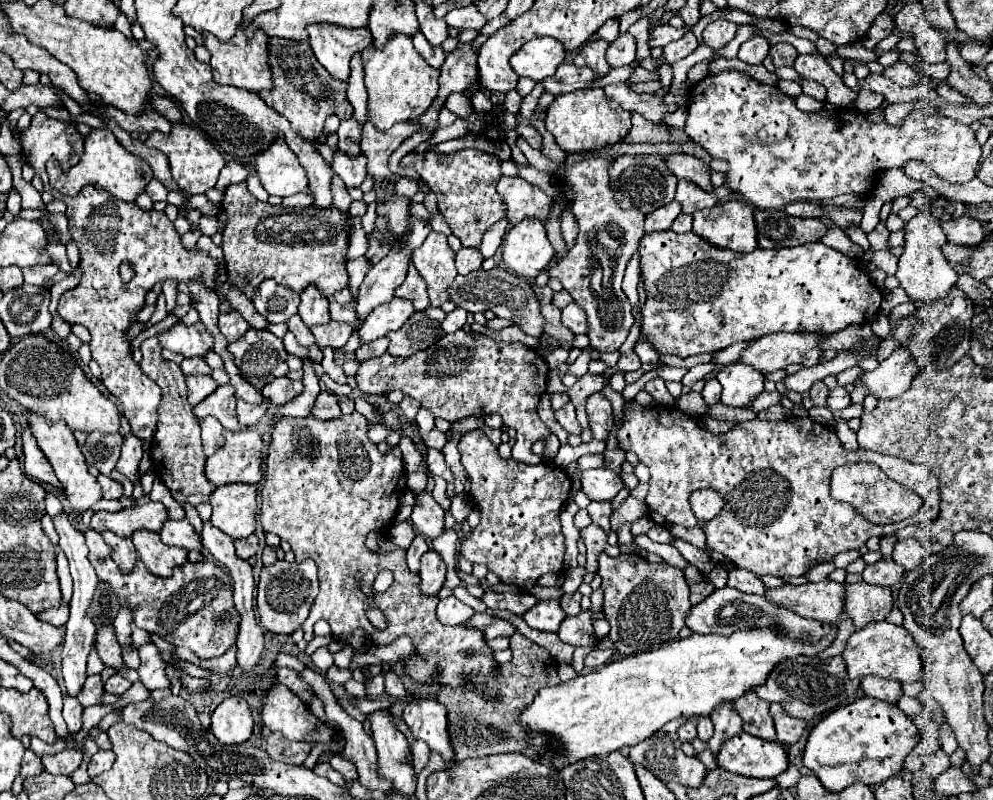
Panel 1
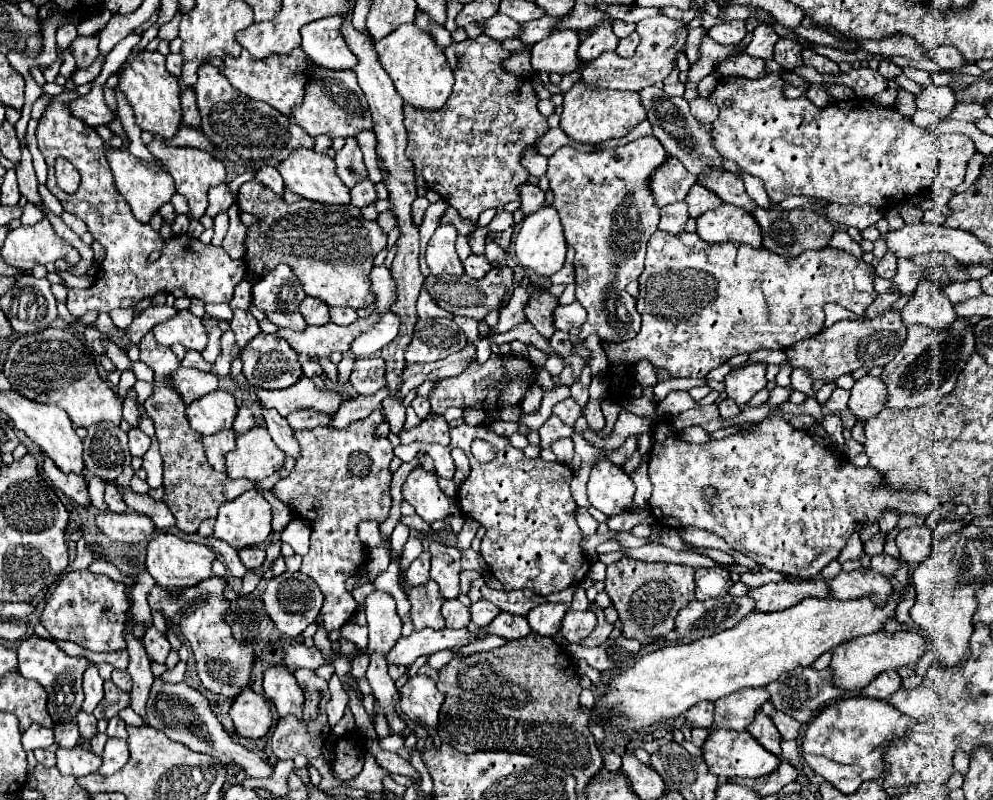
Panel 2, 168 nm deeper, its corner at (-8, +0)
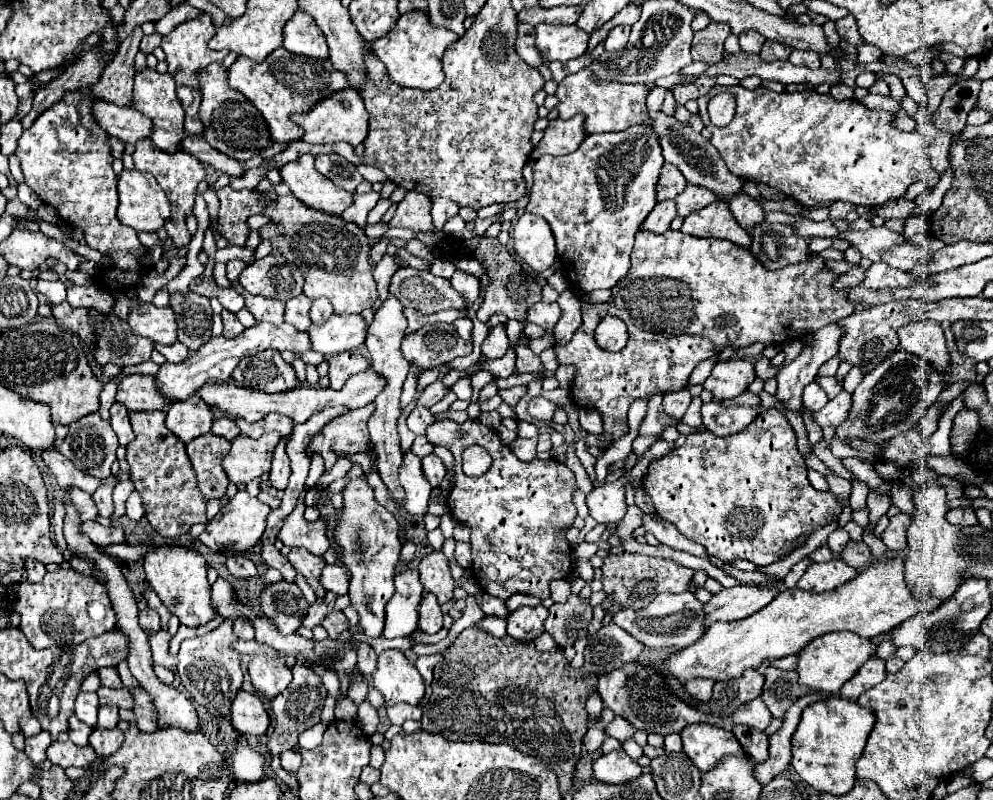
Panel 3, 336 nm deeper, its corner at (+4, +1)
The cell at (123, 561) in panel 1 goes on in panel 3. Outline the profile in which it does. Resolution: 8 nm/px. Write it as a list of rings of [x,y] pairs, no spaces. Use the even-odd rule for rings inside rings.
[[[133,687],[129,689],[129,693],[133,695],[133,713],[137,719],[137,727],[141,731],[157,731],[157,725],[153,725],[153,705],[149,701],[149,693],[145,693],[141,687]]]

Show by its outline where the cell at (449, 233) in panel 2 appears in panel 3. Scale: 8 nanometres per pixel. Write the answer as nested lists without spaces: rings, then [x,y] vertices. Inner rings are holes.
[[[433,197],[433,207],[431,207],[431,215],[433,215],[433,227],[437,231],[443,231],[443,225],[447,223],[447,219],[451,219],[453,215],[459,213],[459,207],[443,197]]]

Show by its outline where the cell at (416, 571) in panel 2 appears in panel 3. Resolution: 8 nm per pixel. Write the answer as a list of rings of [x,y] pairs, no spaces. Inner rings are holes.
[[[405,567],[395,579],[395,595],[385,607],[385,629],[383,637],[405,637],[417,629],[419,621],[419,601],[423,597],[423,585],[419,581],[419,571]]]

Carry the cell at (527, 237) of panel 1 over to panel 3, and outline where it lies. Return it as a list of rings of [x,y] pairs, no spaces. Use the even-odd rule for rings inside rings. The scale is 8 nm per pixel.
[[[525,213],[513,227],[515,253],[537,273],[549,269],[557,257],[555,239],[543,217]]]

